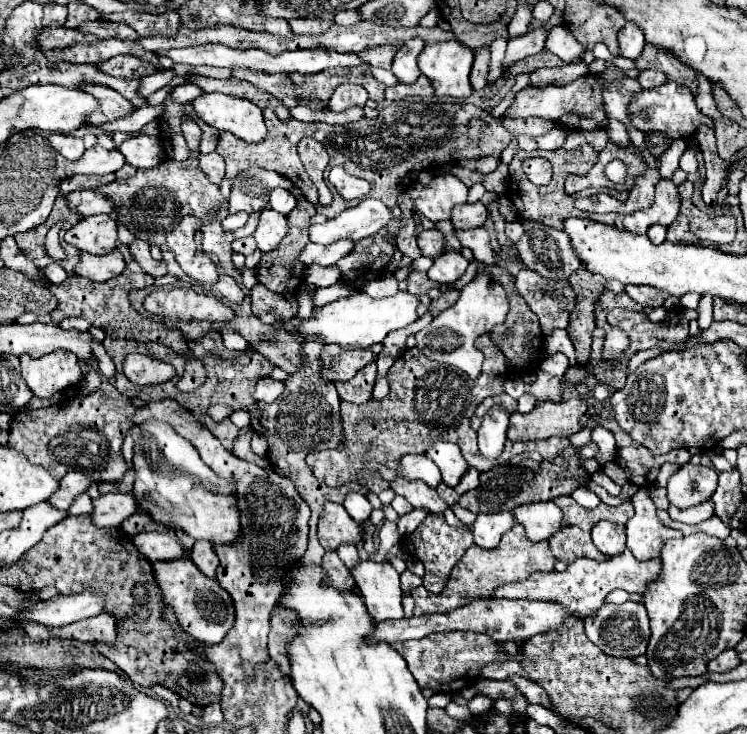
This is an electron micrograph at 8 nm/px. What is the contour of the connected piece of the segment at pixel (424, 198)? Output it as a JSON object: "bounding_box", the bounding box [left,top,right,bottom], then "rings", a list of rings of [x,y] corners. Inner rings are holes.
{"bounding_box":[415,173,467,221],"rings":[[[451,173],[435,175],[429,185],[423,187],[421,197],[415,201],[421,215],[431,221],[449,219],[451,209],[455,205],[463,205],[467,201],[467,187]]]}

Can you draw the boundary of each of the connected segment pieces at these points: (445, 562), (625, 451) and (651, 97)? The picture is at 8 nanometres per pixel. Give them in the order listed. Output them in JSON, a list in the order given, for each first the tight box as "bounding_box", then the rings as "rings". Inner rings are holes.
[{"bounding_box":[399,515,473,593],"rings":[[[427,515],[425,521],[411,533],[401,537],[399,545],[413,557],[417,557],[425,565],[425,577],[423,577],[423,587],[431,593],[443,591],[447,585],[447,579],[451,575],[451,569],[455,563],[463,557],[463,553],[473,545],[473,535],[469,527],[451,527],[445,523],[443,515]]]},{"bounding_box":[589,415,691,489],"rings":[[[591,415],[589,429],[595,429],[595,427],[605,427],[615,435],[615,441],[617,441],[615,463],[625,471],[627,479],[637,487],[649,489],[655,483],[657,473],[663,463],[685,465],[691,459],[691,453],[687,449],[669,451],[667,455],[659,455],[659,457],[651,455],[645,447],[641,447],[625,431],[621,431],[615,419],[601,419],[599,415]]]},{"bounding_box":[629,83,713,139],"rings":[[[663,83],[655,89],[647,89],[647,91],[639,91],[639,95],[633,95],[631,103],[629,103],[629,119],[631,123],[643,131],[643,133],[663,133],[669,139],[689,139],[695,135],[699,125],[707,125],[713,127],[713,119],[705,117],[697,107],[695,107],[695,99],[691,95],[691,91],[687,87],[679,87],[679,83]],[[641,113],[645,113],[645,117],[641,117]]]}]

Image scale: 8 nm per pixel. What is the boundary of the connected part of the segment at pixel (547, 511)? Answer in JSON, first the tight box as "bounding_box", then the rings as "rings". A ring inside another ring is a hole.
{"bounding_box":[513,503,563,541],"rings":[[[527,503],[519,505],[513,511],[515,521],[525,527],[525,535],[531,541],[545,541],[561,527],[563,511],[553,503]]]}

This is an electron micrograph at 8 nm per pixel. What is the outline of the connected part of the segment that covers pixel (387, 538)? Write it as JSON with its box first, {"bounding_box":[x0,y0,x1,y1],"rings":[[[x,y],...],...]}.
{"bounding_box":[373,521,399,563],"rings":[[[385,521],[383,527],[379,529],[379,539],[381,539],[381,545],[377,547],[377,553],[373,557],[375,563],[385,563],[387,559],[387,553],[389,549],[399,541],[399,533],[397,533],[397,525],[391,523],[391,521]]]}

